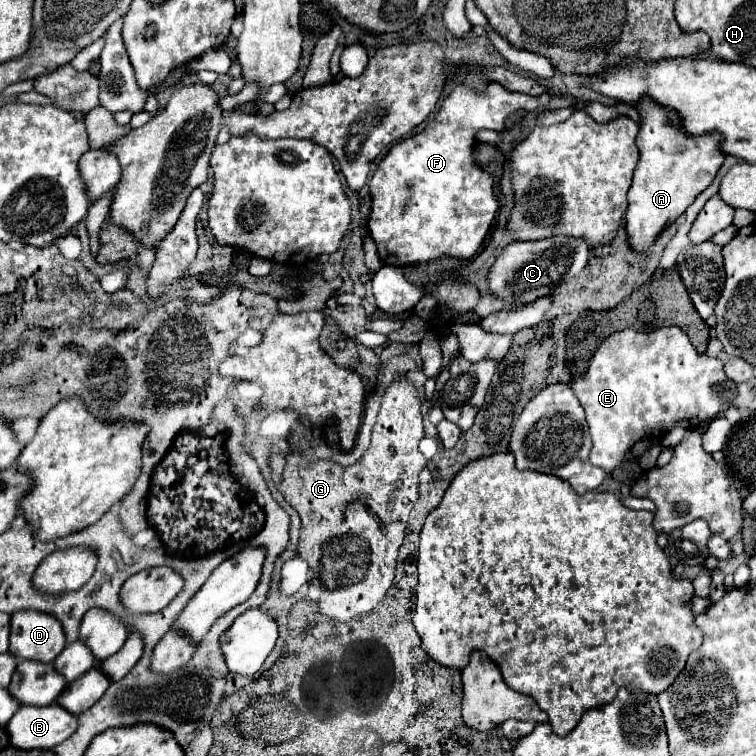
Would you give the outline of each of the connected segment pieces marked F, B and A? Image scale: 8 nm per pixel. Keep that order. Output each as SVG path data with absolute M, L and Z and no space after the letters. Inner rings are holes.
M489 83L483 93L477 93L465 85L457 85L439 107L435 119L427 123L423 131L417 135L397 143L385 159L377 165L375 175L369 181L371 187L371 217L369 217L369 235L377 245L379 257L385 265L413 265L427 263L439 257L455 257L455 259L471 259L481 249L491 225L493 217L499 209L499 199L493 191L493 175L483 171L475 159L473 149L477 145L477 133L481 129L503 131L505 119L515 111L543 111L549 103L551 95L545 93L541 97L521 95L507 91L499 83Z
M57 701L45 707L21 705L19 713L7 723L11 745L19 749L53 749L77 731L77 715L63 709Z
M641 99L637 103L637 111L641 115L637 135L641 159L633 175L633 185L629 189L625 229L629 235L629 247L635 253L643 253L657 241L659 233L665 227L673 225L695 201L695 197L713 183L717 171L725 161L725 155L719 151L719 133L701 137L687 135L675 113L665 111L661 105L649 99Z

